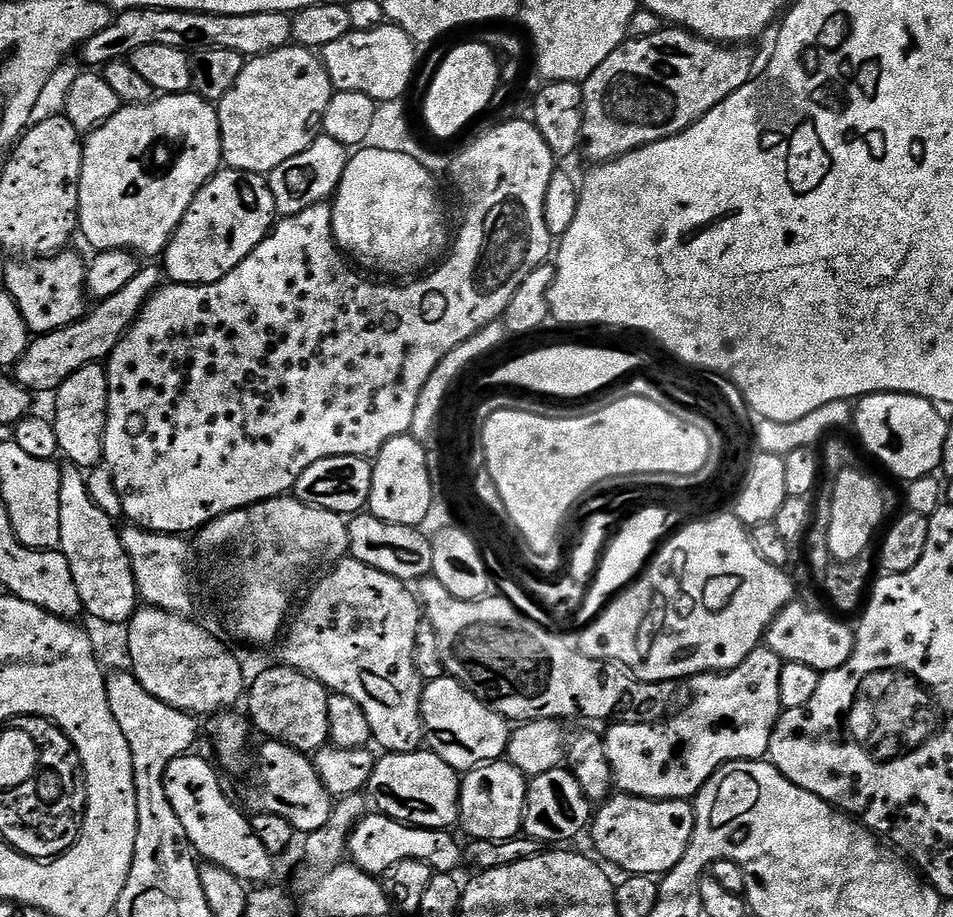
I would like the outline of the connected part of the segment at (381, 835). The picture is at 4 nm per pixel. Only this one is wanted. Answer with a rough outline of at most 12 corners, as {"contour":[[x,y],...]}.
{"contour":[[366,814],[348,836],[351,863],[383,877],[417,860],[433,873],[462,864],[443,828]]}

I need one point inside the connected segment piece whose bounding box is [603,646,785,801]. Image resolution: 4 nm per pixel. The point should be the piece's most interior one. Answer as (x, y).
(731, 716)

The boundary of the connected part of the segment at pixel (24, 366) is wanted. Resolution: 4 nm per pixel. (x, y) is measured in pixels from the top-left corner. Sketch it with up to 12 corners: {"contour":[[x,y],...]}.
{"contour":[[141,267],[75,324],[37,335],[14,379],[52,394],[107,361],[161,287]]}

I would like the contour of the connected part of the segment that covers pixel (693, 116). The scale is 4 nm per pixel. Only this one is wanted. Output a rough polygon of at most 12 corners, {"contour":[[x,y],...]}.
{"contour":[[668,26],[583,81],[582,152],[611,162],[753,79],[740,46]]}

